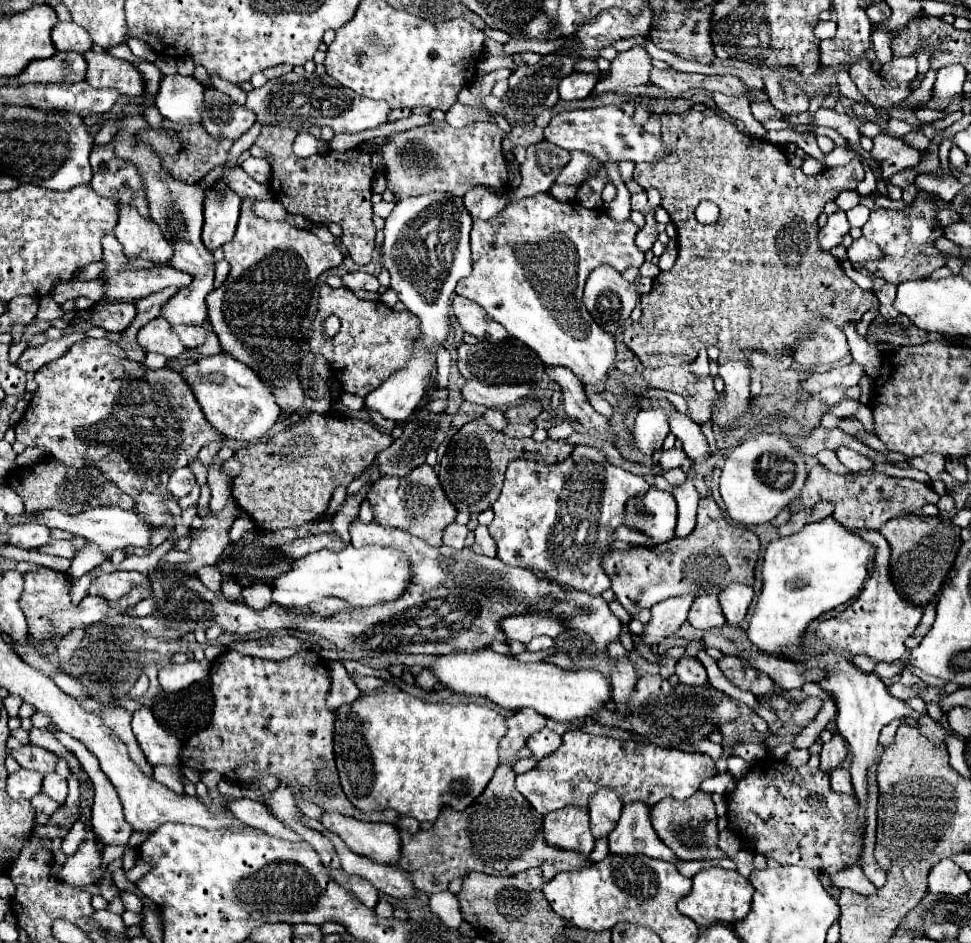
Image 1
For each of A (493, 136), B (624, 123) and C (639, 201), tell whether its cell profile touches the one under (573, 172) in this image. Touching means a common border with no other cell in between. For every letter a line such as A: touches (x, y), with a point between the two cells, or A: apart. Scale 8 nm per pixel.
A: apart
B: touches (587, 153)
C: apart

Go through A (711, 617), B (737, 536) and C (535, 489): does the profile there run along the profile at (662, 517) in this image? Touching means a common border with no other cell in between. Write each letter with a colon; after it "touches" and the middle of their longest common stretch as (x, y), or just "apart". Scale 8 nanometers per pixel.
A: apart
B: touches (661, 543)
C: touches (627, 500)

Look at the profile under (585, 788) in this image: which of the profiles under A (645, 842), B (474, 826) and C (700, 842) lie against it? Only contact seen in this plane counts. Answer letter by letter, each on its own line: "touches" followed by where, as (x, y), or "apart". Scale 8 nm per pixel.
A: touches (639, 801)
B: touches (526, 799)
C: touches (674, 798)

